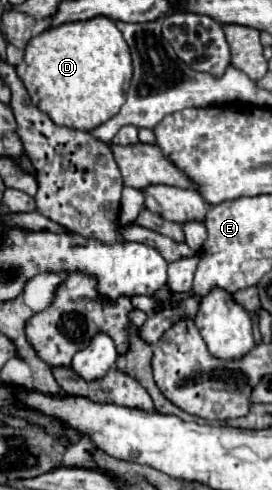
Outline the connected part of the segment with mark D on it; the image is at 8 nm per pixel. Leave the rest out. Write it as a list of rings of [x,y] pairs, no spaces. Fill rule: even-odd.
[[[108,17],[64,23],[32,37],[24,59],[16,65],[32,103],[56,125],[92,131],[120,111],[132,79],[130,49],[116,23]]]

